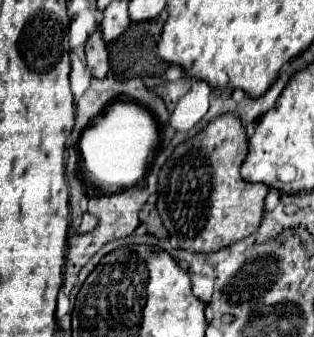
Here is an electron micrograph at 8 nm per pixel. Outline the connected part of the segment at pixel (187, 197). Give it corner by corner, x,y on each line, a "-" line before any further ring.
234,114
214,118
202,132
178,144
168,158
166,166
158,176
158,212
170,236
178,242
180,248
190,252
214,252
226,244
234,244
258,230
264,216
264,198
268,194
266,184
250,184
240,178
240,166
248,154
248,134

